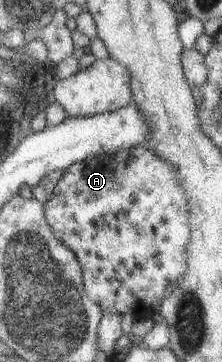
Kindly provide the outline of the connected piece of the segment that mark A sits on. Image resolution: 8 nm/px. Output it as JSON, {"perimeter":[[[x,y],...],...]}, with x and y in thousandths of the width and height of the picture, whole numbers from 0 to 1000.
{"perimeter":[[[644,398],[577,406],[568,414],[536,414],[514,428],[432,428],[432,434],[396,434],[360,448],[329,450],[288,470],[279,489],[257,500],[239,519],[225,550],[194,564],[207,591],[207,610],[243,644],[243,655],[333,696],[351,727],[369,735],[369,760],[378,768],[378,804],[387,820],[414,826],[459,865],[505,865],[505,870],[563,870],[568,865],[631,867],[640,859],[662,870],[689,859],[689,845],[716,843],[739,831],[739,820],[757,809],[775,809],[784,782],[811,776],[811,765],[838,757],[838,735],[847,732],[847,699],[838,682],[856,671],[856,622],[847,622],[847,550],[838,550],[838,528],[811,511],[811,483],[802,472],[775,461],[775,450],[721,439],[694,417],[676,417]]]}

